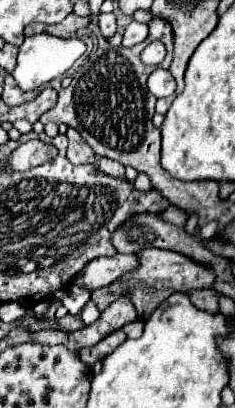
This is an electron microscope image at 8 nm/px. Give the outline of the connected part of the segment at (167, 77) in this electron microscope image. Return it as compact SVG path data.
M156 67L148 77L148 89L154 97L170 97L176 91L176 81L168 69Z

